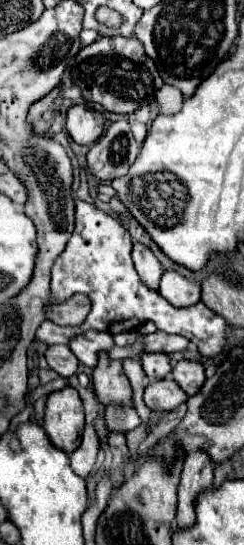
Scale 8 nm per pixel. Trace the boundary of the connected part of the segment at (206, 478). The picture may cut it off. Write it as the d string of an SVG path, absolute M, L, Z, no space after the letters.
M190 450L184 460L182 480L178 486L178 508L176 520L180 526L194 524L194 498L202 492L212 488L212 468L208 452L204 450Z

